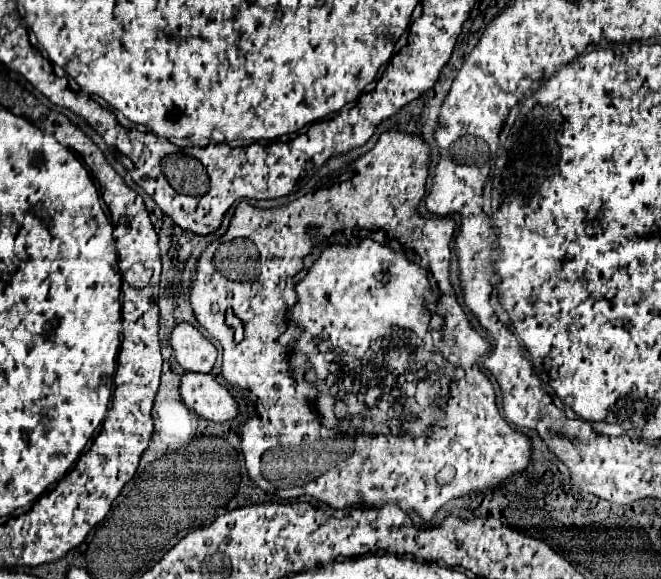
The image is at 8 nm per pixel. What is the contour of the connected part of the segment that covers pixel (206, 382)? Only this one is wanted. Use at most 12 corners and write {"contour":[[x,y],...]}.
{"contour":[[185,372],[183,404],[211,422],[237,416],[213,374]]}

